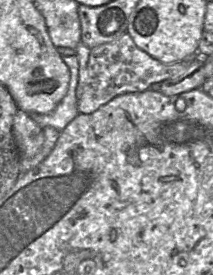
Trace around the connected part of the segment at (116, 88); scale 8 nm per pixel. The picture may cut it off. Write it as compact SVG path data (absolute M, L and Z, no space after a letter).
M125 32L114 41L90 50L87 80L82 95L77 100L77 109L79 113L90 114L119 95L142 92L150 89L153 84L182 74L190 63L191 59L172 64L162 63L137 47L131 36Z

